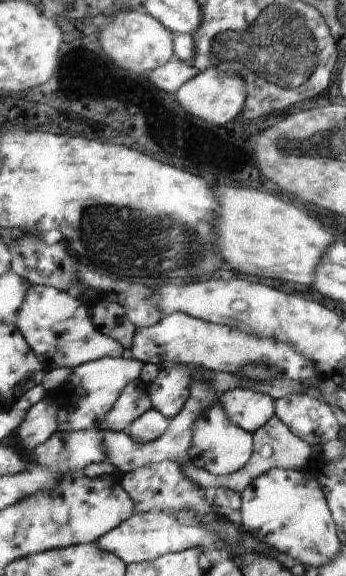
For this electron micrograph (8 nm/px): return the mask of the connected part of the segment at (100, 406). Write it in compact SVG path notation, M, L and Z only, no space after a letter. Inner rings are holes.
M103 357L80 364L71 369L67 382L61 383L51 391L51 398L55 402L55 418L57 431L90 431L100 429L100 425L111 412L113 402L120 398L125 387L133 380L139 379L144 363L133 358Z

